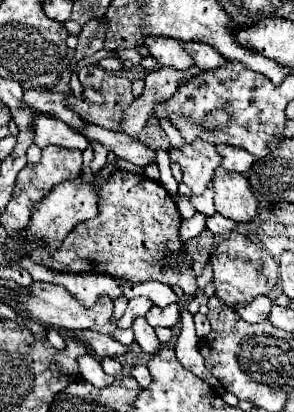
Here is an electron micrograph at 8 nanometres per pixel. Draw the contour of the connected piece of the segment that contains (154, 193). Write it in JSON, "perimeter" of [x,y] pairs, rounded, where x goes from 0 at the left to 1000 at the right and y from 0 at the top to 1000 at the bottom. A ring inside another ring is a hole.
{"perimeter":[[[408,415],[340,464],[333,527],[265,541],[245,556],[245,604],[224,595],[190,609],[129,600],[102,614],[102,624],[116,638],[143,638],[218,663],[354,663],[456,687],[524,677],[571,692],[605,692],[626,716],[660,721],[673,706],[667,672],[707,643],[735,580],[721,561],[694,556],[687,570],[626,590],[605,580],[612,541],[619,532],[592,483],[537,439],[517,439],[497,425]],[[633,595],[653,595],[653,609],[633,609]]]}

